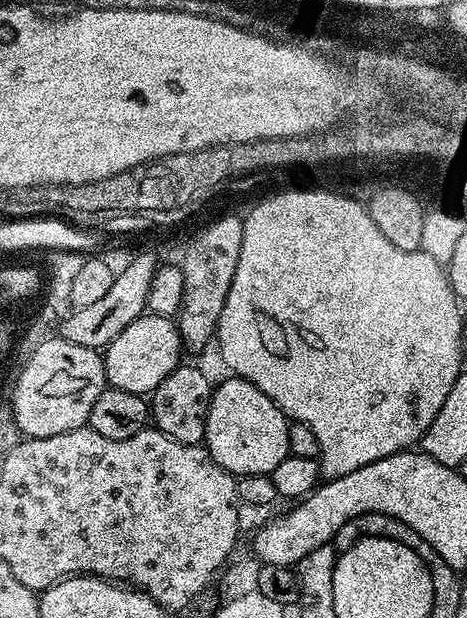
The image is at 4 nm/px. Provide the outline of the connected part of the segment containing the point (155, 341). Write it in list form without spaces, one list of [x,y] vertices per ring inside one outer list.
[[[154,312],[133,319],[117,339],[113,339],[105,350],[107,362],[107,383],[112,389],[129,391],[140,395],[150,394],[181,364],[179,357],[185,353],[182,338],[179,335],[178,324],[170,316],[159,316]]]

